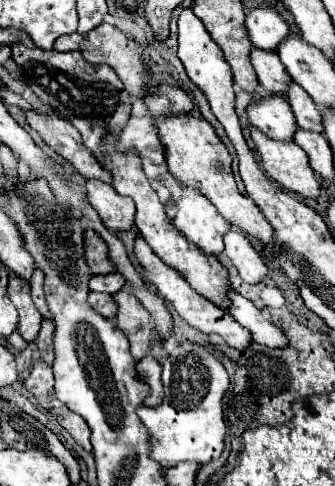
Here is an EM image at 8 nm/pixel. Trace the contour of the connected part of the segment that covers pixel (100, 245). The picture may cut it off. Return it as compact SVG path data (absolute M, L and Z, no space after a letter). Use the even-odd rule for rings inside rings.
M85 229L85 257L87 257L87 265L91 269L93 275L107 275L107 273L113 273L115 267L113 263L107 259L107 245L101 241L101 237L91 231L91 229Z

